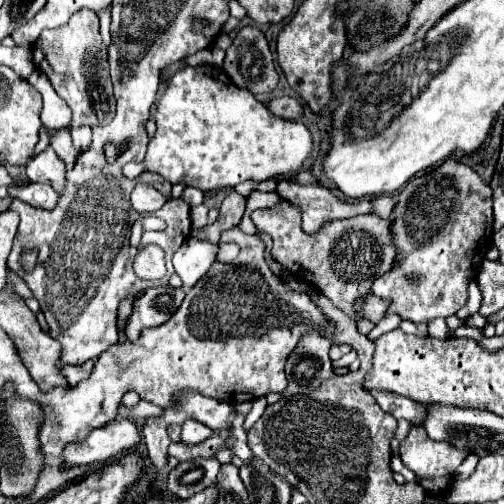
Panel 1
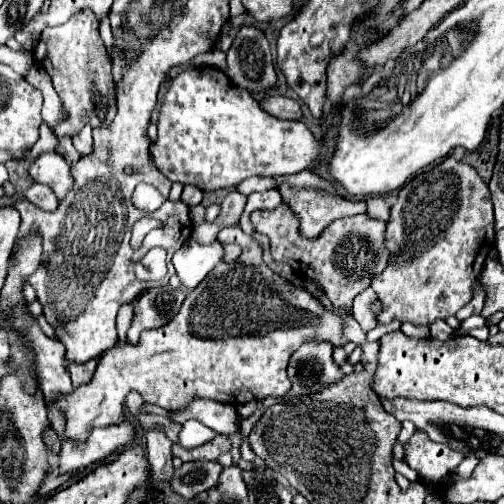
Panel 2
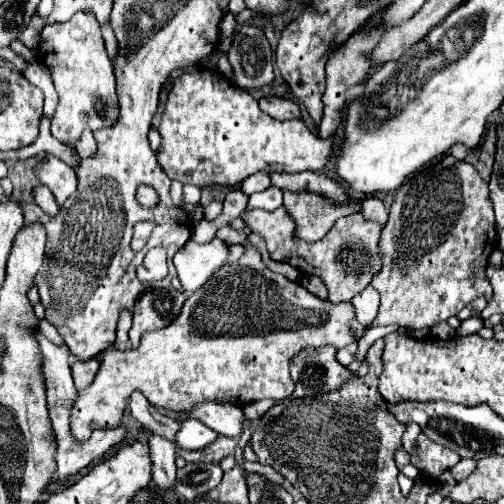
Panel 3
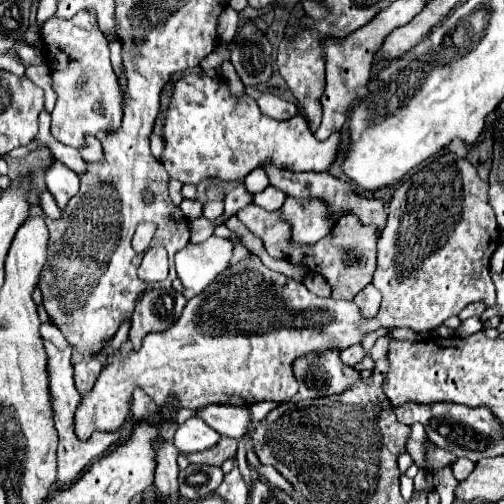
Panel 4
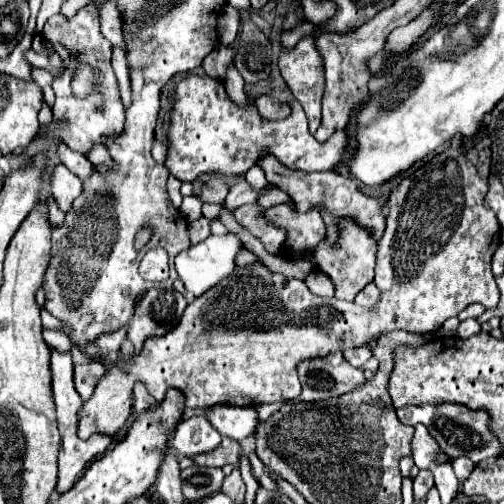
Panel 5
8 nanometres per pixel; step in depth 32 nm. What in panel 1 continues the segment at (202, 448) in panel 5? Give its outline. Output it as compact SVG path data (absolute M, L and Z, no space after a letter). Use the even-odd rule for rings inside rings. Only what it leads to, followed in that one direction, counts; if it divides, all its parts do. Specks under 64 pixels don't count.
M186 420L182 424L182 444L186 444L186 446L200 444L200 442L212 438L212 436L214 436L214 432L208 426L204 426L196 420Z

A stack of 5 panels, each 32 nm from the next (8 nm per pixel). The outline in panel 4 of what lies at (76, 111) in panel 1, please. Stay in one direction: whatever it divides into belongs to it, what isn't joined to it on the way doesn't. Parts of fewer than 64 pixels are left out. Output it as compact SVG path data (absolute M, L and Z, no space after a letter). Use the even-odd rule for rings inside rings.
M82 10L70 20L62 20L58 16L52 16L44 28L42 28L42 40L48 46L48 56L56 56L60 60L60 68L56 70L56 106L52 110L52 136L60 140L66 146L72 146L76 150L82 150L86 146L86 136L96 136L98 132L114 132L122 124L122 94L118 86L118 78L110 66L110 42L104 38L104 34L98 28L96 12L94 10ZM82 74L86 74L86 86L84 90L76 90L76 84L80 82Z

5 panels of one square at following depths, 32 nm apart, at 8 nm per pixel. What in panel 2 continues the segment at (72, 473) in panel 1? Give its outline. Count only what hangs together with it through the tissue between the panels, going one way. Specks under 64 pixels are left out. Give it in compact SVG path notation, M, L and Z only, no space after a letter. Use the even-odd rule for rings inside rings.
M48 474L46 482L44 482L42 488L40 488L40 496L48 496L48 494L52 494L56 488L64 486L70 478L72 478L72 476L54 476L54 474Z

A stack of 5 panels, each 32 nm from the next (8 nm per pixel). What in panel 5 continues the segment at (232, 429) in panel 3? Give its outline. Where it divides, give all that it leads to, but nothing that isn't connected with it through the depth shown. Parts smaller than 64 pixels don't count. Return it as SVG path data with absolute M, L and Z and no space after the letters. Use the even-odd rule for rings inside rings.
M214 406L206 414L210 424L228 438L234 438L238 442L244 442L248 436L256 434L256 428L260 424L256 408L238 408L238 406Z

